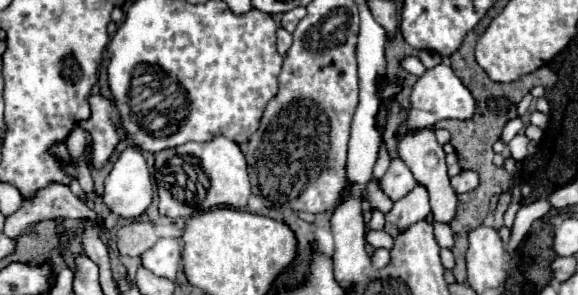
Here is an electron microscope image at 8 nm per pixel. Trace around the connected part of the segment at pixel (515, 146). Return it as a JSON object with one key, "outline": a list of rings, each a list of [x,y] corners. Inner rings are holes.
{"outline":[[[524,132],[516,134],[516,136],[508,142],[510,152],[512,152],[512,158],[514,158],[514,160],[524,160],[524,158],[528,156],[528,144],[530,144],[530,140],[528,140],[528,136],[526,136]]]}

